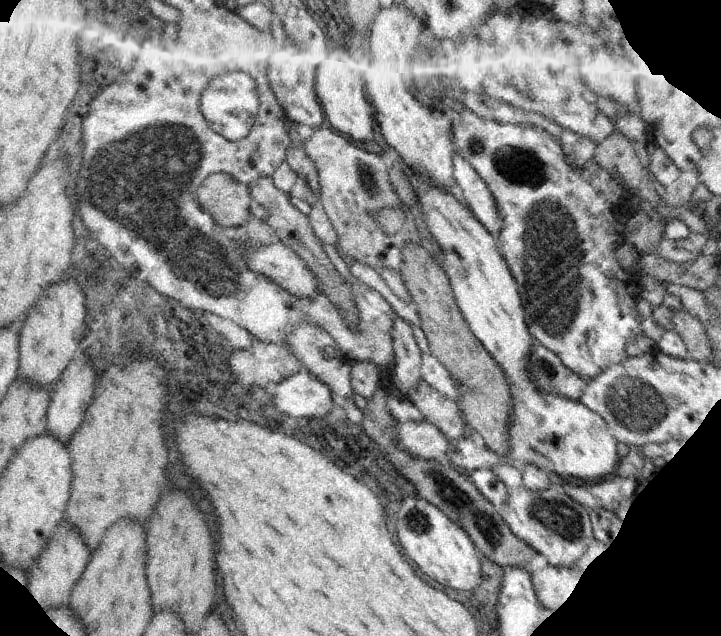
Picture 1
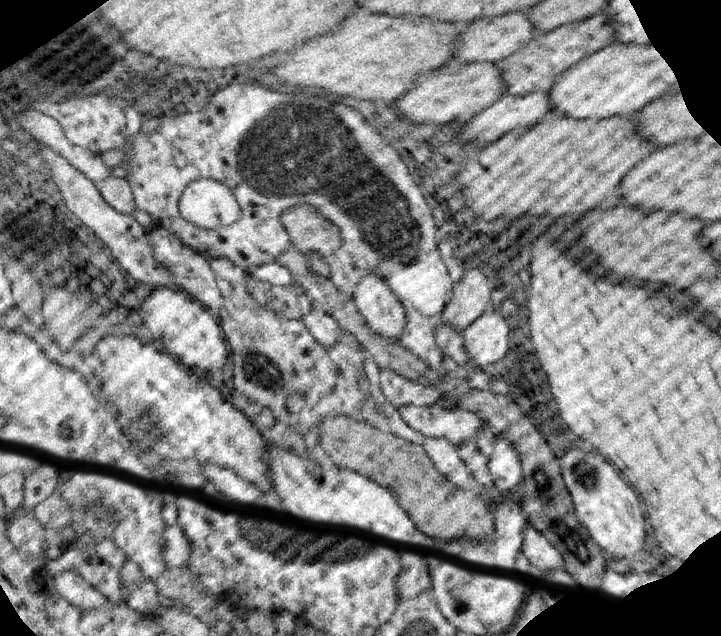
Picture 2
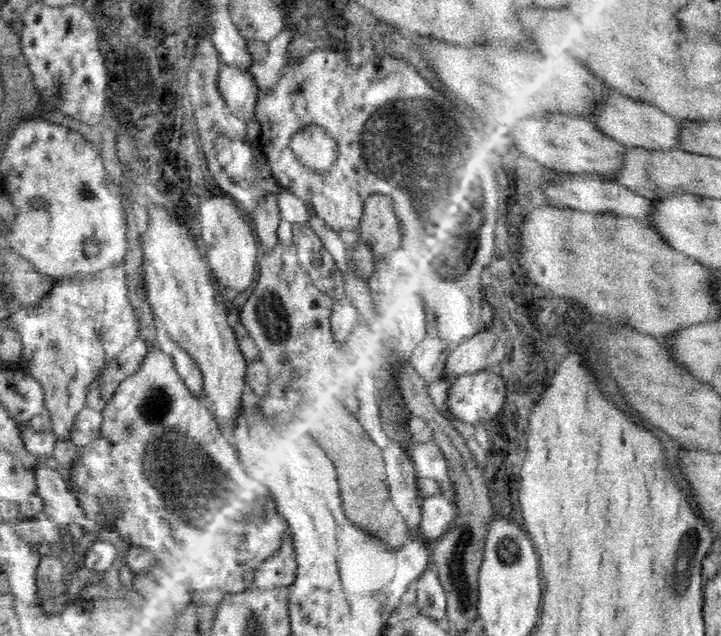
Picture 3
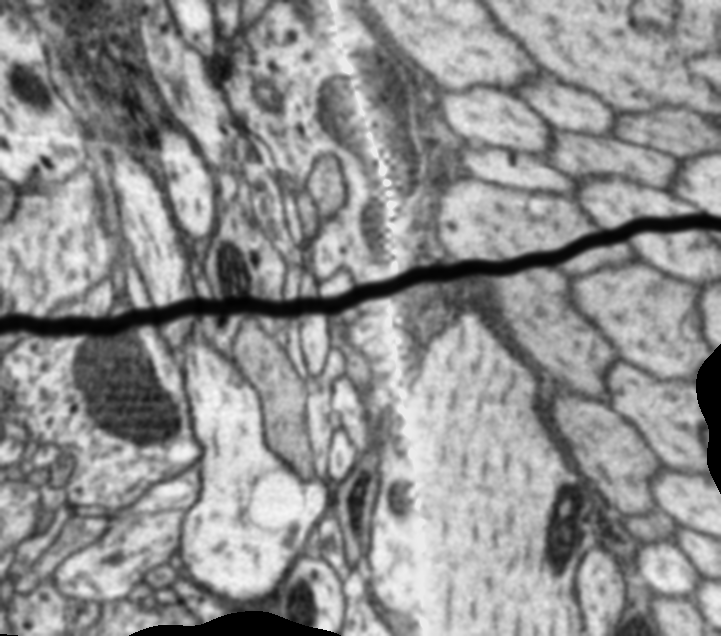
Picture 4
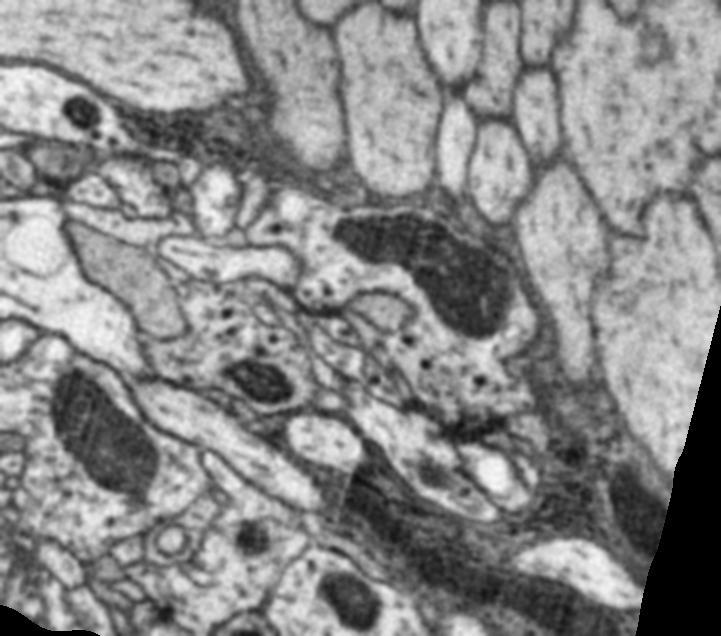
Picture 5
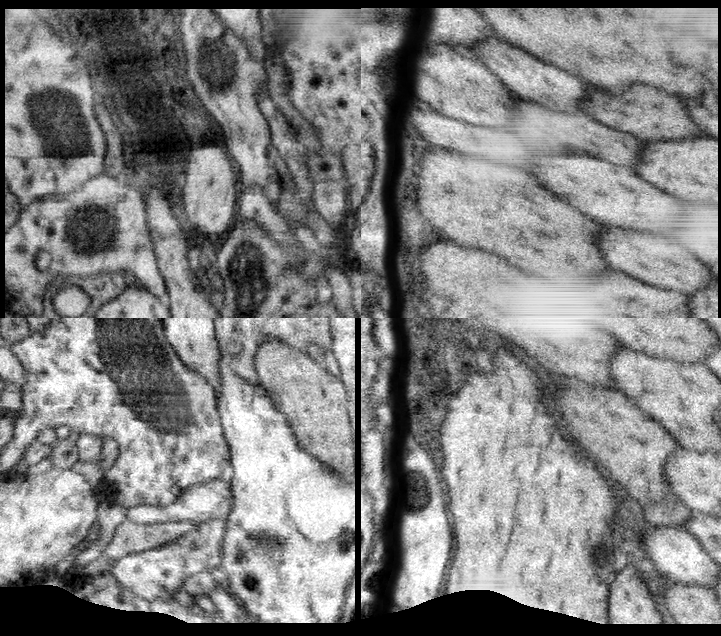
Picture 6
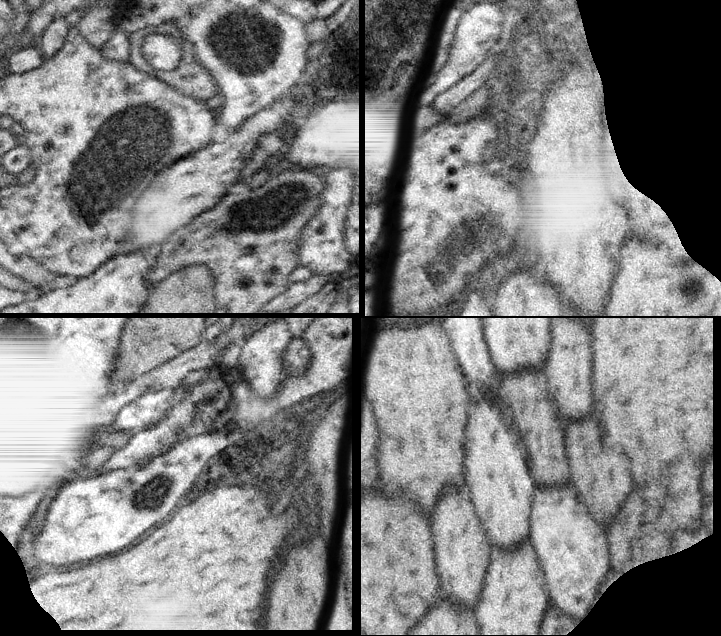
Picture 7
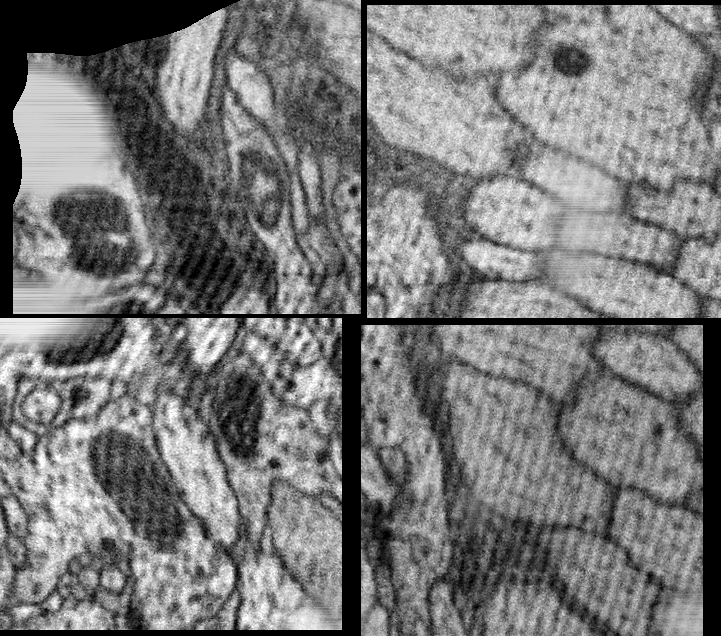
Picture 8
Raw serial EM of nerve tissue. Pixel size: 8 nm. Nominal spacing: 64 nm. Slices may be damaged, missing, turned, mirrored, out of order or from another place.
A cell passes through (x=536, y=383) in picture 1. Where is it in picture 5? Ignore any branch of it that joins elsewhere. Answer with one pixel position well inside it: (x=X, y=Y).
(x=12, y=334)

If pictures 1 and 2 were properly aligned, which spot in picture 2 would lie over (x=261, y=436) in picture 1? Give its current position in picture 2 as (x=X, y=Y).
(x=533, y=303)

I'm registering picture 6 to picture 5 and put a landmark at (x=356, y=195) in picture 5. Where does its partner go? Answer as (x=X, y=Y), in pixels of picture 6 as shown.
(x=420, y=222)

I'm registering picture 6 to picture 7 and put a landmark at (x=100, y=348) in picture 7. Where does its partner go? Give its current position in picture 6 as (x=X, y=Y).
(x=310, y=479)

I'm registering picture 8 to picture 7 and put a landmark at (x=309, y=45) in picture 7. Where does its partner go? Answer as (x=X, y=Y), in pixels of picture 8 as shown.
(x=165, y=287)

